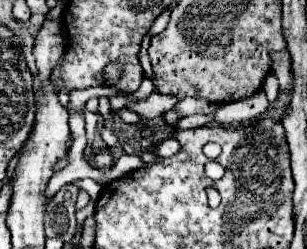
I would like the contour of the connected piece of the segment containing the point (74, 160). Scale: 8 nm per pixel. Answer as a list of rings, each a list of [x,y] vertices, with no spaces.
[[[74,141],[70,151],[68,151],[68,165],[64,169],[60,169],[58,173],[54,173],[54,177],[48,183],[48,191],[46,197],[50,199],[56,191],[60,191],[66,183],[72,183],[76,179],[82,177],[90,177],[90,179],[100,179],[100,171],[96,171],[86,159],[84,155],[80,155],[80,141]]]

